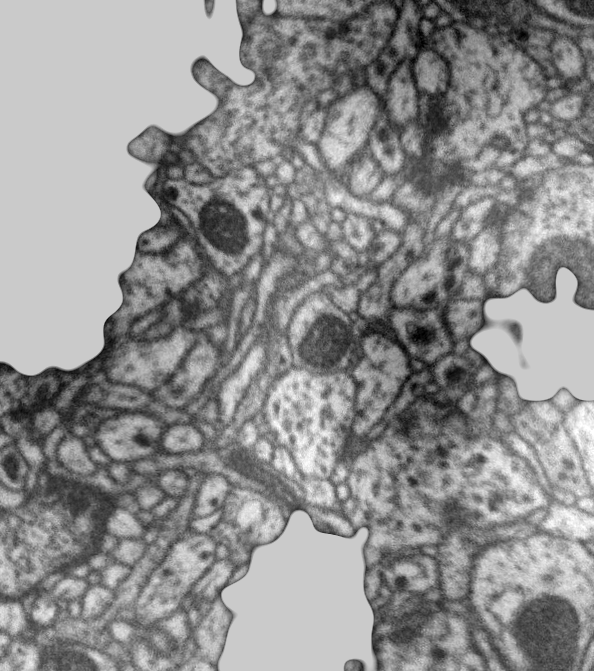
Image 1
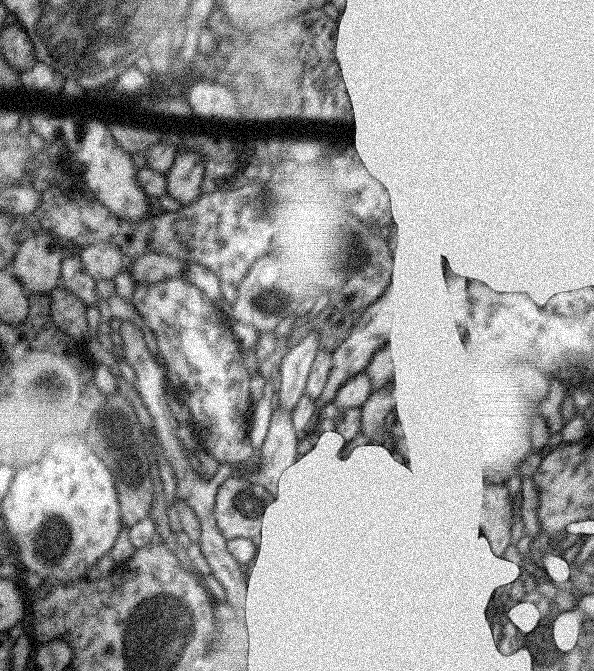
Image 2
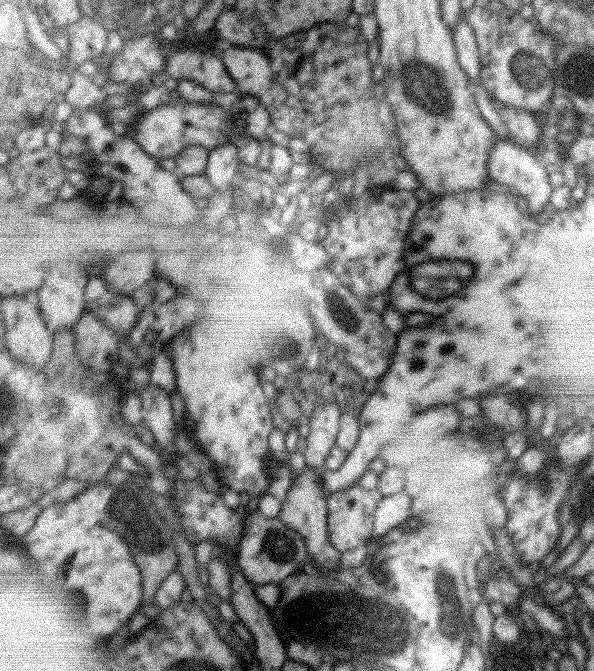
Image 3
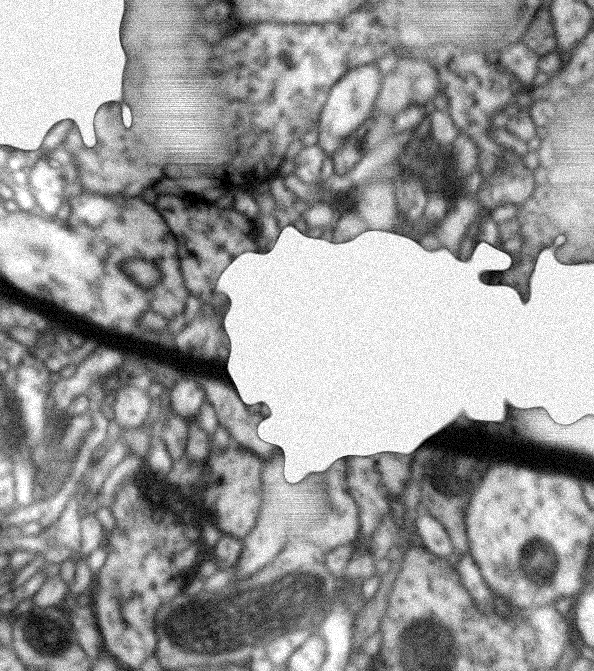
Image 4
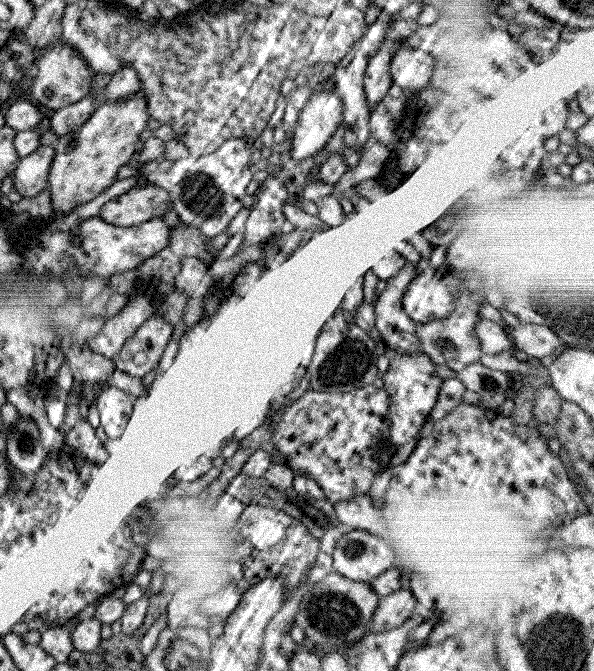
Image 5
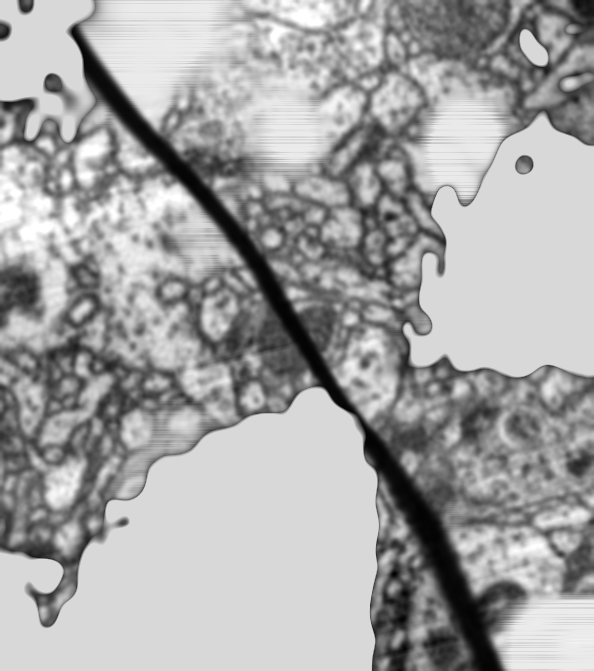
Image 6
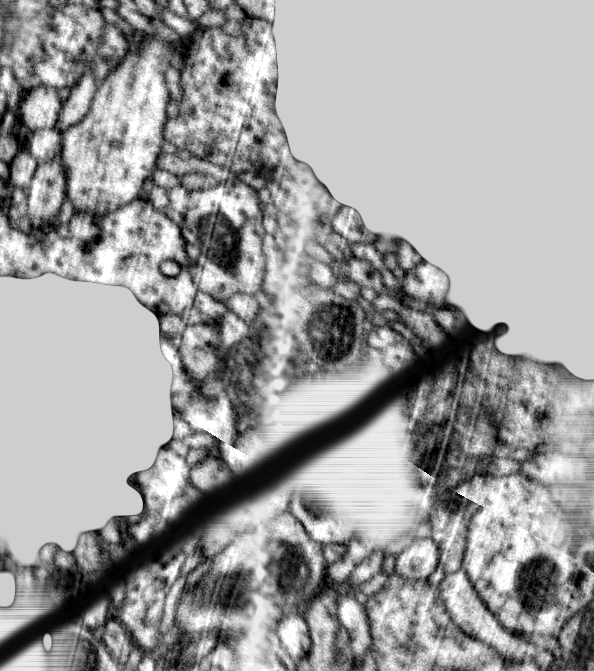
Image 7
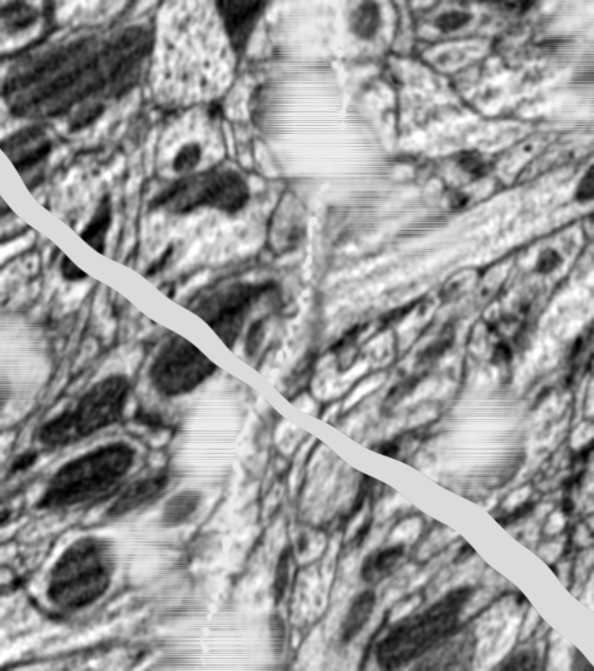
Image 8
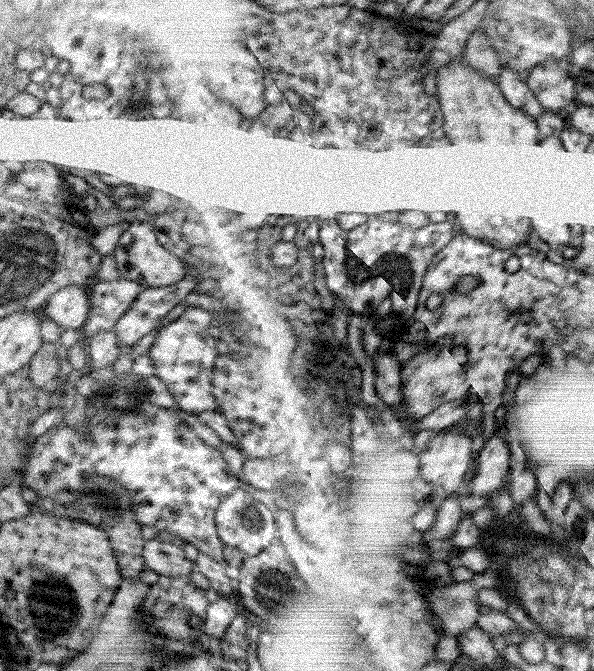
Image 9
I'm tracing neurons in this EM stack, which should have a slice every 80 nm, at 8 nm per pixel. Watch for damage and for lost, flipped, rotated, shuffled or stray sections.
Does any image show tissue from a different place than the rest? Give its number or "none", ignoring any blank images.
8

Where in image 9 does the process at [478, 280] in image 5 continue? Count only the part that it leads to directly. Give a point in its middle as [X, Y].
[151, 305]

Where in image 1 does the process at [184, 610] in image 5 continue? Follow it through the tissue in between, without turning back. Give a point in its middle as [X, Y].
[191, 559]

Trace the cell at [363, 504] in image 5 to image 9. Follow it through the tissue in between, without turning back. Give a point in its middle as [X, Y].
[260, 474]

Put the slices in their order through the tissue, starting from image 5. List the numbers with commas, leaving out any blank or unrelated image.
5, 1, 9, 7, 6, 4, 3, 2

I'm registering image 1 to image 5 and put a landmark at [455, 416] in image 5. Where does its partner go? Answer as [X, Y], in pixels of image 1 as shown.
[418, 409]

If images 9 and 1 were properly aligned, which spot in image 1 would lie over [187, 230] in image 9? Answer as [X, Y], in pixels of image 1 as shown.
[393, 239]

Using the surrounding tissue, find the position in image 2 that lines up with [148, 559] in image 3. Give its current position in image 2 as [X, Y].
[126, 498]

